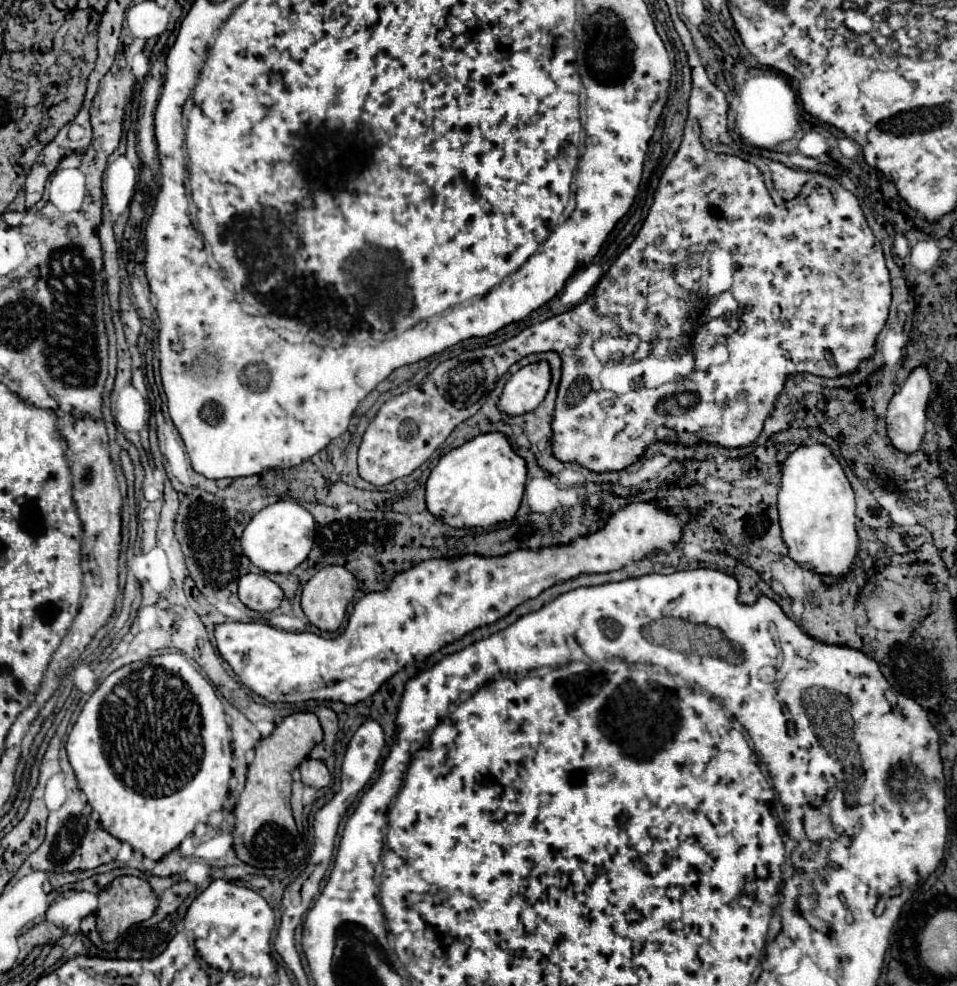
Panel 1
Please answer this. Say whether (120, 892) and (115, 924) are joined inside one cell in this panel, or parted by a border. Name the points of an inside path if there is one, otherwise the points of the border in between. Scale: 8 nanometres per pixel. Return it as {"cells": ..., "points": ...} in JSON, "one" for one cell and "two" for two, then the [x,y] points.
{"cells":"one","points":[[115,908]]}

